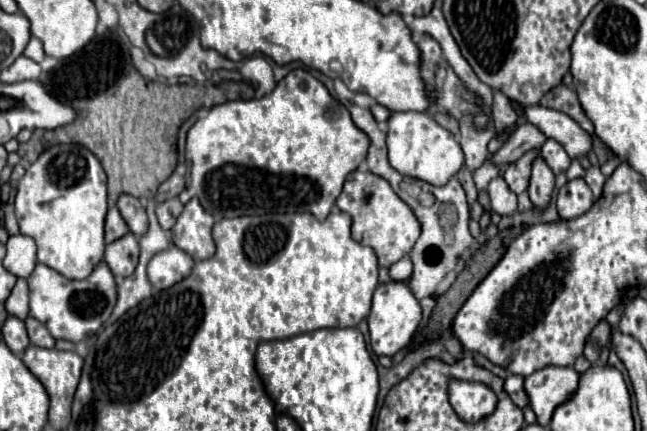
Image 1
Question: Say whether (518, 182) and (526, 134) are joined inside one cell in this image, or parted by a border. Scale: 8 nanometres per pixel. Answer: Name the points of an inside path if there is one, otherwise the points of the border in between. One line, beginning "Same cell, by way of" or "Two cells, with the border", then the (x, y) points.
Two cells, with the border (506, 166), (513, 164), (515, 161), (517, 161), (517, 159), (520, 159), (525, 153), (527, 153), (527, 151), (530, 151), (531, 149), (540, 148)

